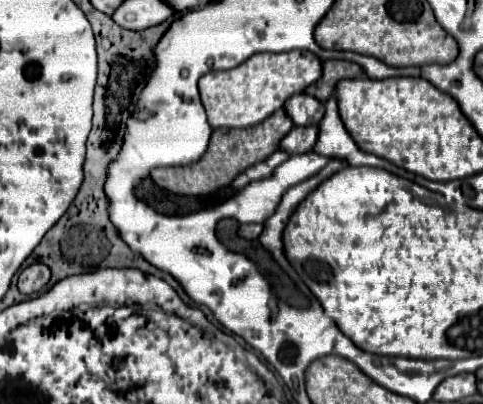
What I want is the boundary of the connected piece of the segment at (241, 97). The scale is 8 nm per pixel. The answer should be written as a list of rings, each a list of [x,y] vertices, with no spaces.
[[[285,51],[285,53],[257,53],[243,61],[239,67],[231,71],[213,71],[199,79],[199,93],[203,107],[209,117],[209,125],[217,127],[251,127],[259,121],[265,121],[277,109],[283,109],[285,101],[295,95],[303,93],[309,85],[319,81],[321,75],[321,59],[311,51]]]

